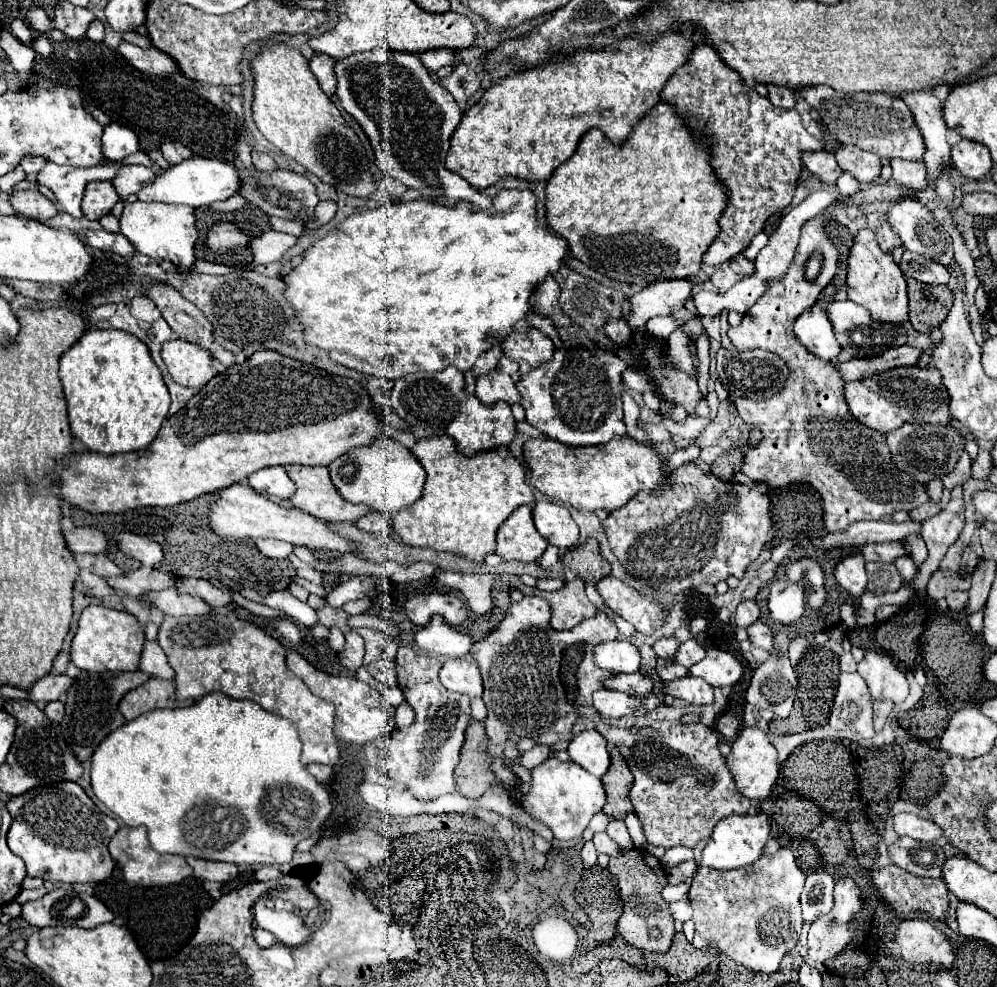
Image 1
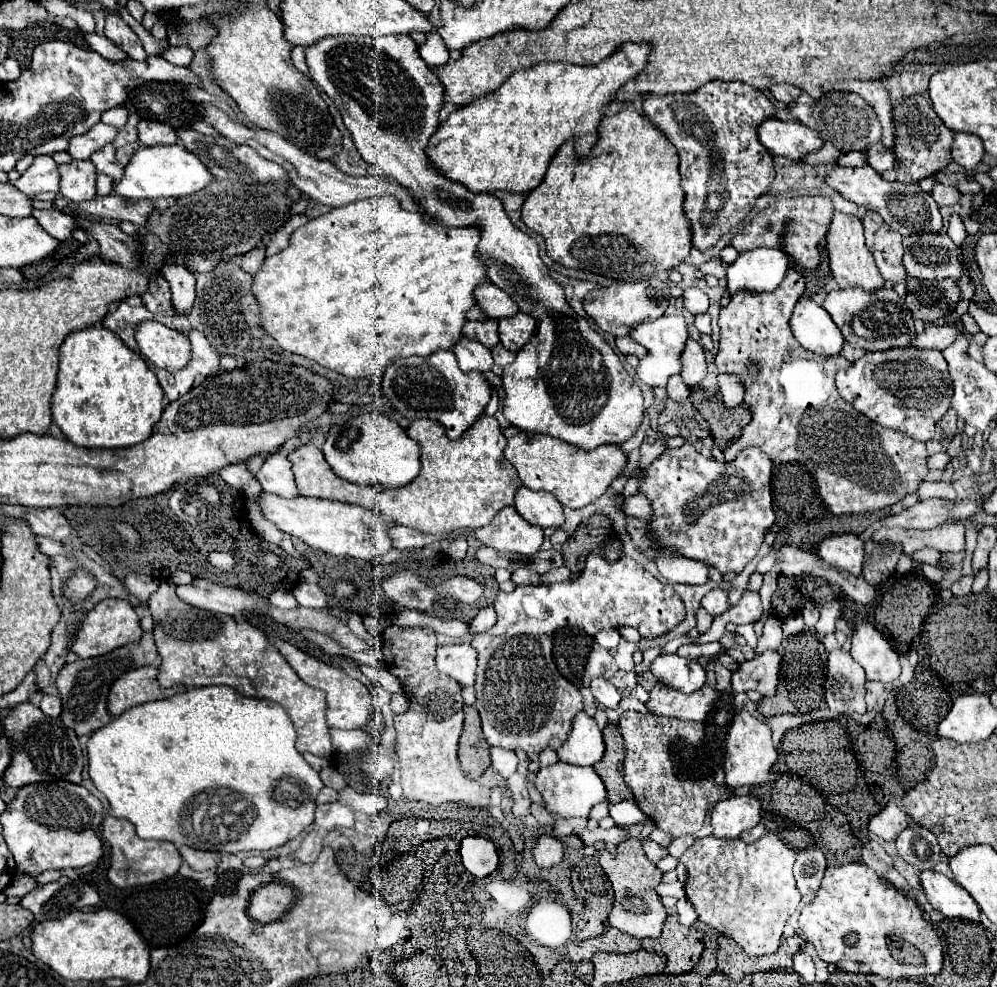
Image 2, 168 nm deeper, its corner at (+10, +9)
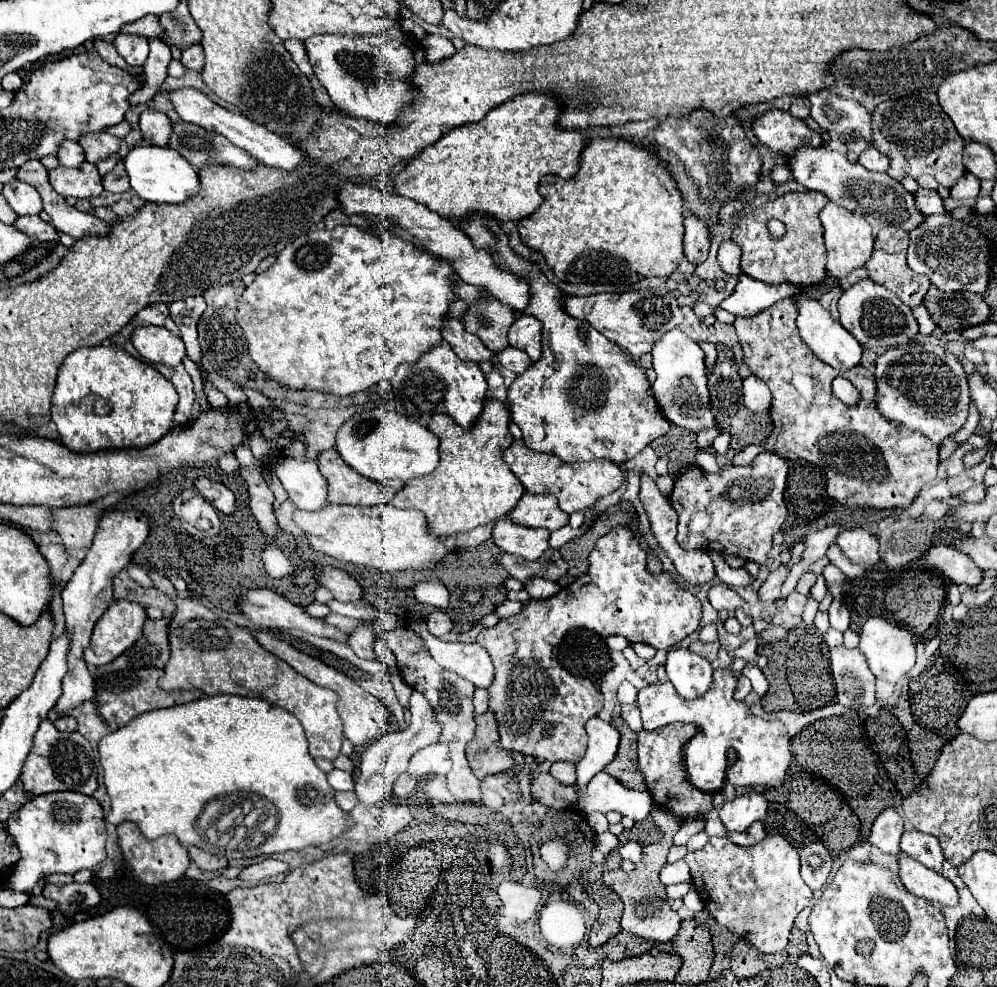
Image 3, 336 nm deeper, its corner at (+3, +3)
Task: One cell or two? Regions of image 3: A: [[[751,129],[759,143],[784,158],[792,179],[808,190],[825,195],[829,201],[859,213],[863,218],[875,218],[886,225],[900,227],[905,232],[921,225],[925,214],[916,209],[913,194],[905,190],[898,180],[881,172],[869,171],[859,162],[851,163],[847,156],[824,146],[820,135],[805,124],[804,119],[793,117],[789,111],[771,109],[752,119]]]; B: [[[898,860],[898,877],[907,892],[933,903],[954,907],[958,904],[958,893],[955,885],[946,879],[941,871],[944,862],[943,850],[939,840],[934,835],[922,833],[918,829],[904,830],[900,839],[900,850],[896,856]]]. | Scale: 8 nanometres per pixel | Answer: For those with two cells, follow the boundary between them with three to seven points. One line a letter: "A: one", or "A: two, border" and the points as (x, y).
A: two, border (823, 145), (800, 147), (784, 158)
B: two, border (900, 850), (919, 861), (937, 872)

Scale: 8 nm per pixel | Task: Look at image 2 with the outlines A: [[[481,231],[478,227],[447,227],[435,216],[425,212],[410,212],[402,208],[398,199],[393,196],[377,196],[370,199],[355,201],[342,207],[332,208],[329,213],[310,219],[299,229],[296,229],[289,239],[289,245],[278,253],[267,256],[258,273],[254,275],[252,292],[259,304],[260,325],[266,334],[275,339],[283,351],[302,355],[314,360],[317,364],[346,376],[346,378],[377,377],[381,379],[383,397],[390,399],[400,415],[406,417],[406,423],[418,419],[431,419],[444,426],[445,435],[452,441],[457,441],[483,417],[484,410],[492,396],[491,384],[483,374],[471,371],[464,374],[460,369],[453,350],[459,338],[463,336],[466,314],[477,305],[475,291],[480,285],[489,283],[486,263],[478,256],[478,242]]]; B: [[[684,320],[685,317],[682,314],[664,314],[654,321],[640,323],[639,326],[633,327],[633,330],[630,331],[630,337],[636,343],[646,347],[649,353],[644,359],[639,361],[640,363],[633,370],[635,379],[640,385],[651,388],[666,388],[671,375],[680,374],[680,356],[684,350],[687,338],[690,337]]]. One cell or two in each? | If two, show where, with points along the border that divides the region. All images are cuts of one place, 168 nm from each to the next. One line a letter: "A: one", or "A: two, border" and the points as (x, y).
A: two, border (452, 350), (439, 349), (426, 356), (399, 357), (384, 370), (381, 379)
B: one

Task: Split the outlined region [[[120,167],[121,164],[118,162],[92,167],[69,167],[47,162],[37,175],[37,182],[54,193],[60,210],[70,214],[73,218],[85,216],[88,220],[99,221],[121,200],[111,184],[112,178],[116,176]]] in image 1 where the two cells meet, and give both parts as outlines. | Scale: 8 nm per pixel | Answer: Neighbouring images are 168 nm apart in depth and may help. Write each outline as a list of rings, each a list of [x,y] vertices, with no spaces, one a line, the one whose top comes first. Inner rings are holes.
[[[47,162],[37,175],[37,182],[54,193],[60,210],[73,218],[80,218],[83,216],[81,200],[86,184],[96,180],[111,181],[120,167],[118,162],[92,167],[69,167]]]
[[[96,180],[86,184],[81,200],[81,212],[88,220],[99,221],[121,200],[109,180]]]

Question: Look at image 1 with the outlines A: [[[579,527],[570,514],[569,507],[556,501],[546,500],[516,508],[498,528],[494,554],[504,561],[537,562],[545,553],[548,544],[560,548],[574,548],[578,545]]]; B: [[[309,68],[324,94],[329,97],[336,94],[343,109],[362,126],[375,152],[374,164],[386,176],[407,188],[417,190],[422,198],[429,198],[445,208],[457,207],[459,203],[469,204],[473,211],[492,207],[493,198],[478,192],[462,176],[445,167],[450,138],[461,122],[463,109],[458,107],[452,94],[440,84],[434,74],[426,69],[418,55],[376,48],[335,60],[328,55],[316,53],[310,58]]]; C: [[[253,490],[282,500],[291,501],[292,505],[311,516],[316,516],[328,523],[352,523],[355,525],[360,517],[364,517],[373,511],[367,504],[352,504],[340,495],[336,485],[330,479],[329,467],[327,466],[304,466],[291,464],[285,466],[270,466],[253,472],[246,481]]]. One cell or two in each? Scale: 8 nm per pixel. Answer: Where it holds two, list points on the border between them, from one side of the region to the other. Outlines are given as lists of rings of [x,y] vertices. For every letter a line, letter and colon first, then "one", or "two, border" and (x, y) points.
A: two, border (532, 506), (531, 518), (533, 524), (549, 543)
B: two, border (335, 60), (332, 68), (336, 81), (335, 93)
C: two, border (287, 467), (287, 474), (296, 487), (291, 500)

